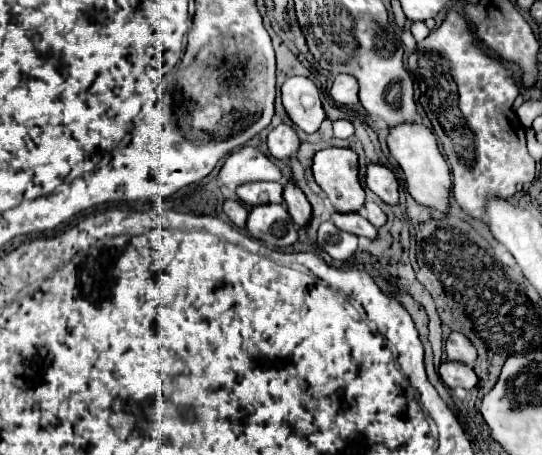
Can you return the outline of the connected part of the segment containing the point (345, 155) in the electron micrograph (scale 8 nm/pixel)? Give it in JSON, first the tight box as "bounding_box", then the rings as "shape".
{"bounding_box":[313,148,365,212],"shape":[[[325,148],[315,154],[313,176],[337,212],[359,212],[365,190],[359,182],[359,158],[351,148]]]}

